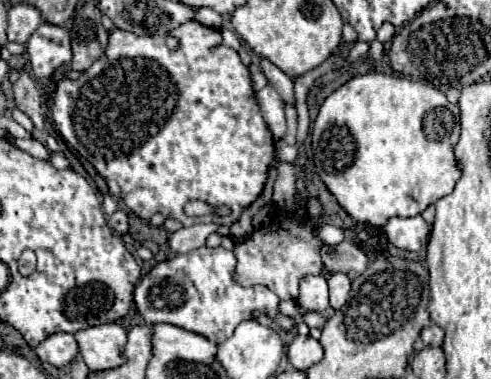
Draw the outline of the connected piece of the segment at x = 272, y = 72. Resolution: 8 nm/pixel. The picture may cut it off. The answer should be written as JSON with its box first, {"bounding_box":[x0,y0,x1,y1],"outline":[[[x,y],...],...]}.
{"bounding_box":[261,59,295,103],"outline":[[[261,59],[261,69],[265,73],[265,77],[269,79],[269,83],[275,85],[277,93],[283,97],[283,101],[287,103],[295,103],[293,97],[293,79],[289,75],[285,75],[277,65],[273,65],[269,59]]]}

